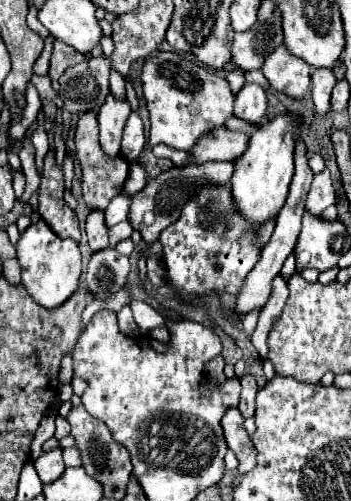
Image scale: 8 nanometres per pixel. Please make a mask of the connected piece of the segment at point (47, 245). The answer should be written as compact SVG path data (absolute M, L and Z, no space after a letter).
M44 220L30 224L26 232L22 232L16 250L18 250L18 262L22 266L22 284L26 286L34 302L38 302L40 306L56 308L78 290L82 274L78 244L70 238L56 236L56 232Z

